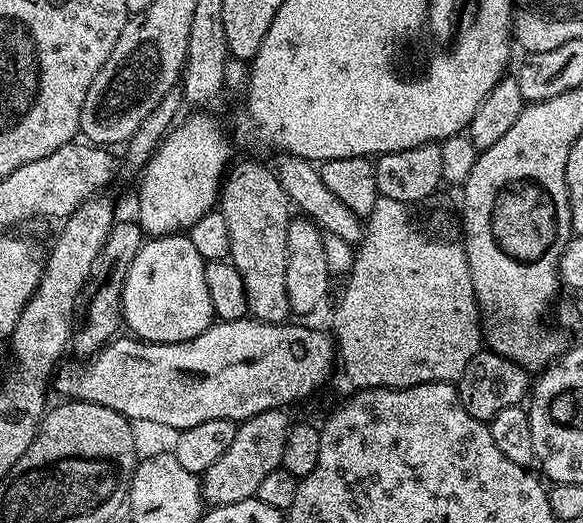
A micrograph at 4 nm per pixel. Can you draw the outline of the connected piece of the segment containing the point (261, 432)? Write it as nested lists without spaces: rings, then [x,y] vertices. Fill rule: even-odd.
[[[287,410],[267,411],[258,413],[252,419],[245,419],[237,426],[234,433],[234,445],[210,465],[202,476],[202,490],[205,504],[212,507],[234,505],[234,501],[246,501],[253,498],[262,482],[269,473],[284,461],[284,450],[290,430]]]

